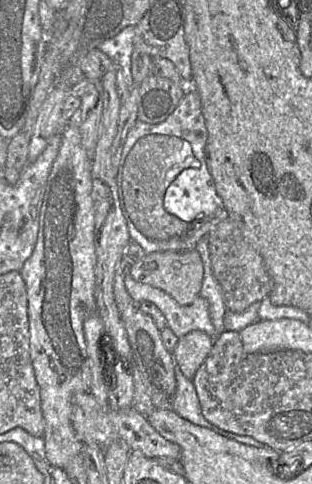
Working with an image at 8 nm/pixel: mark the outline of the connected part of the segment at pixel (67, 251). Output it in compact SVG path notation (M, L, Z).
M76 120L69 122L61 133L58 155L50 170L40 210L39 230L33 253L20 270L28 300L30 356L35 378L40 389L41 410L45 430L45 455L56 467L65 468L69 460L79 454L83 444L77 439L71 423L72 397L78 392L89 392L90 361L83 331L85 319L97 313L95 298L94 206L92 199L91 159L81 143Z

